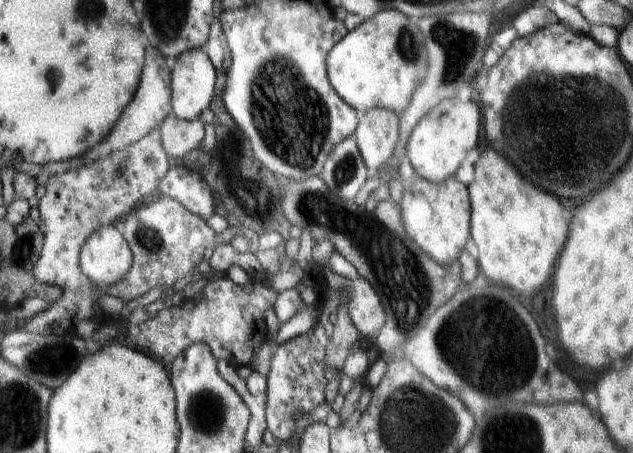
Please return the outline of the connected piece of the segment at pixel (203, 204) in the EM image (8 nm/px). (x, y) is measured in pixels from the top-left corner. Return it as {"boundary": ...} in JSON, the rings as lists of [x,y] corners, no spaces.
{"boundary":[[[171,166],[159,182],[157,192],[160,196],[179,200],[203,221],[216,214],[214,199],[206,181],[186,166]]]}

